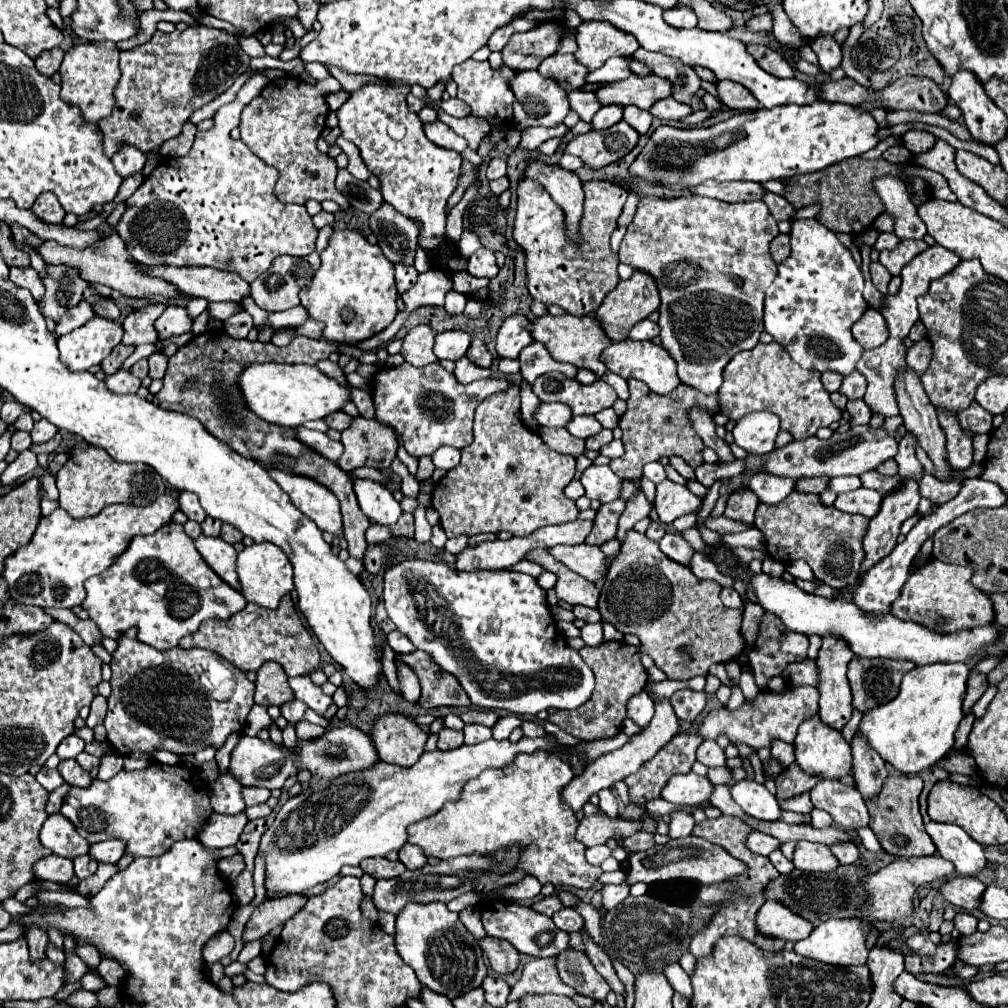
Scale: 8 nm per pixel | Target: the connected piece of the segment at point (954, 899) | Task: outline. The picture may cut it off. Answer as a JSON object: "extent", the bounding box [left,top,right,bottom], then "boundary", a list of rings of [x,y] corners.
{"extent":[939,876,985,910],"boundary":[[[963,876],[947,880],[939,888],[939,892],[943,894],[945,900],[949,900],[951,904],[965,908],[965,910],[977,908],[983,890],[985,890],[983,882],[979,882],[977,878],[963,878]]]}

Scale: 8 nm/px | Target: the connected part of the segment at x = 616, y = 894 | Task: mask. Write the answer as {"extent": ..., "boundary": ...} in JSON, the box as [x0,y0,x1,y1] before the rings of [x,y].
{"extent":[601,884,629,910],"boundary":[[[605,884],[601,888],[601,896],[603,896],[603,908],[611,910],[629,896],[629,886],[627,884]]]}

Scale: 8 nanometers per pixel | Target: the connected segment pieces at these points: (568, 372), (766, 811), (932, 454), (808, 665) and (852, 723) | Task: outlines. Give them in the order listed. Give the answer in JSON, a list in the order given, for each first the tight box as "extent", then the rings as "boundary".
[{"extent":[519,342,577,384],"boundary":[[[531,342],[529,346],[525,346],[519,354],[519,362],[521,362],[521,376],[529,384],[533,384],[537,376],[541,376],[545,372],[553,372],[553,370],[557,370],[569,378],[573,378],[577,374],[577,368],[573,364],[553,360],[553,356],[549,356],[549,350],[541,342]]]},{"extent":[731,780,779,820],"boundary":[[[739,780],[731,788],[731,796],[749,816],[759,820],[779,820],[779,802],[763,784],[755,780]]]},{"extent":[895,368,951,480],"boundary":[[[909,368],[905,374],[901,374],[895,382],[895,394],[897,394],[897,402],[899,402],[899,408],[901,408],[901,418],[905,422],[905,428],[911,430],[917,438],[919,438],[919,444],[921,448],[927,450],[929,458],[933,460],[937,472],[935,476],[941,478],[941,480],[951,480],[949,478],[949,464],[945,462],[945,434],[937,422],[937,412],[933,408],[933,404],[929,404],[927,396],[925,396],[925,390],[923,390],[923,384],[919,380],[919,376]]]},{"extent":[783,660,817,686],"boundary":[[[803,660],[803,662],[795,662],[791,664],[783,676],[787,676],[795,686],[799,684],[811,684],[817,686],[817,664],[813,660]]]},{"extent":[841,709,863,742],"boundary":[[[856,709],[853,710],[850,721],[845,725],[845,727],[841,731],[843,737],[845,738],[845,740],[847,740],[847,742],[851,742],[851,739],[853,738],[854,734],[856,733],[859,727],[862,717],[863,714],[860,711]]]}]

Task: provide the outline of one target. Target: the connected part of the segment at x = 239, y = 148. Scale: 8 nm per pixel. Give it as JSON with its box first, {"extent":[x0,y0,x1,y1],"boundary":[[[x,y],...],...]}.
{"extent":[117,74,317,282],"boundary":[[[263,74],[253,76],[231,104],[219,108],[213,118],[215,126],[207,132],[197,132],[195,144],[187,156],[163,160],[135,194],[127,198],[127,210],[117,224],[117,232],[137,262],[149,266],[213,266],[237,272],[245,282],[253,282],[271,266],[275,256],[307,256],[315,250],[317,228],[305,206],[281,204],[275,194],[279,172],[261,162],[243,142],[229,136],[229,132],[239,126],[243,106],[249,104],[267,82],[269,78]]]}

